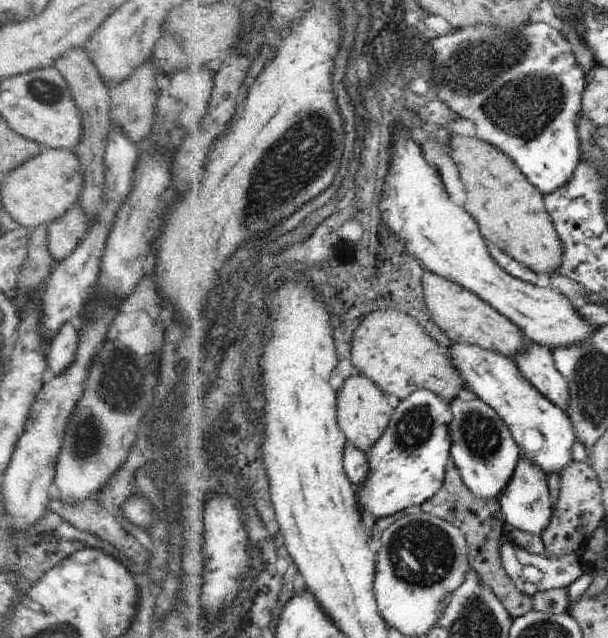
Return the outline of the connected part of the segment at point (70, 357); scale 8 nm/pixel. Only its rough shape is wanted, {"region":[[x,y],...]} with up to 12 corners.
{"region":[[76,321],[62,325],[49,342],[48,373],[43,381],[70,367],[76,357]]}

